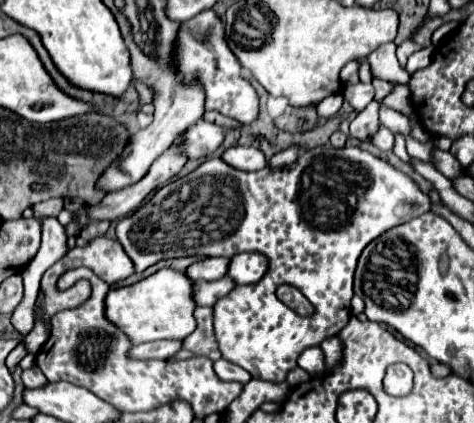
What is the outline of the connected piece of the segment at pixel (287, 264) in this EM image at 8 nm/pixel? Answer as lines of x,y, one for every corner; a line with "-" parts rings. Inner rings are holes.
329,145
309,149
293,165
275,171
265,167
255,173
245,173
211,157
193,173
159,189
153,199
133,215
121,219
117,223
117,239
131,257
135,273
143,273
153,263
171,257
231,257
241,251
257,251
265,255
269,259
269,269
259,283
235,287
229,297
213,305
215,337
219,339
223,359
243,367
255,379
281,383
285,381
283,377
297,367
301,351
337,335
347,325
351,317
349,303
353,297
353,271
365,245
387,229
407,223
427,211
431,211
431,199
409,175
359,147
335,149
-
283,283
297,287
313,303
313,317
301,317
280,303
275,297
275,289

